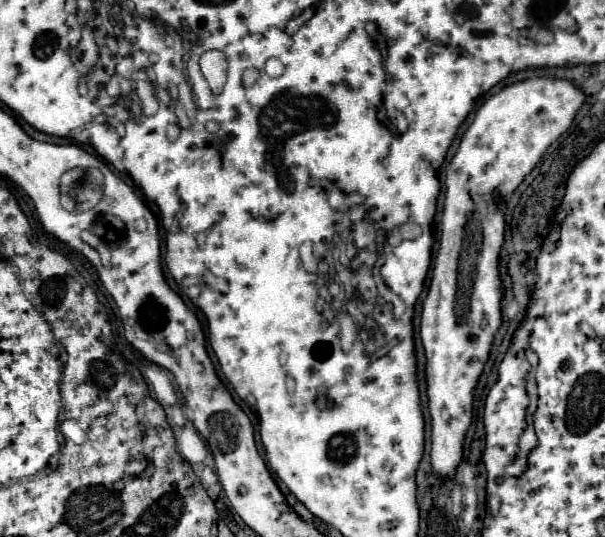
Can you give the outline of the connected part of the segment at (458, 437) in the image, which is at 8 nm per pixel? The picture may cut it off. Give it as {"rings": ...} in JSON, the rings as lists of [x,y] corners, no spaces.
{"rings":[[[527,79],[503,87],[489,97],[475,113],[473,123],[465,131],[459,151],[447,165],[445,207],[441,218],[439,253],[433,265],[433,277],[421,313],[421,341],[427,357],[427,397],[431,413],[431,465],[441,477],[453,477],[455,467],[463,457],[465,431],[473,417],[473,389],[483,373],[493,335],[501,325],[501,279],[499,279],[499,249],[503,245],[503,209],[495,205],[497,195],[509,197],[527,173],[537,165],[547,147],[569,129],[575,113],[583,105],[585,95],[563,79]]]}

